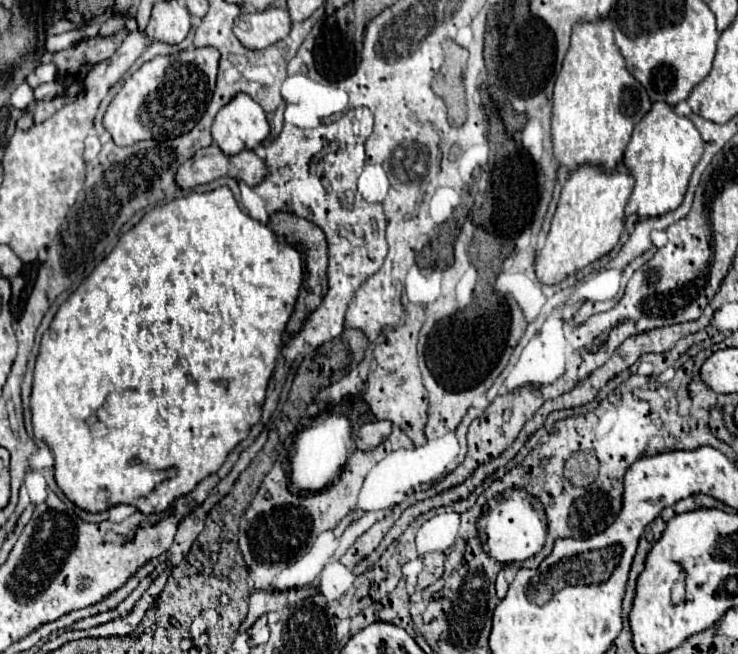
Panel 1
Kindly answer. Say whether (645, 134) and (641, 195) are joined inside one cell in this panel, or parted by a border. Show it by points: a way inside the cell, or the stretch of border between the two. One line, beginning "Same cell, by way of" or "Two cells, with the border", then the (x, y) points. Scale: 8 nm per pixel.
Same cell, by way of (668, 155), (662, 181)

